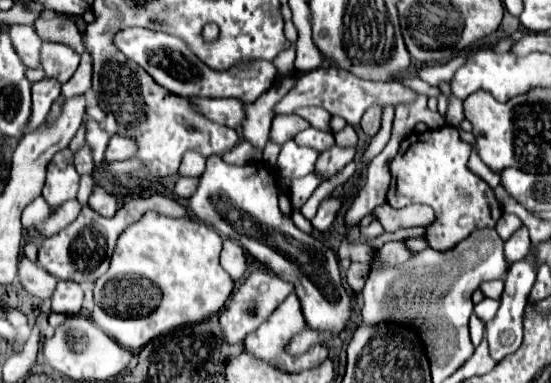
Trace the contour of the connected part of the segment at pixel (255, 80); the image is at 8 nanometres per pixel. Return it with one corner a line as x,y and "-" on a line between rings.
123,28
113,36
113,44
133,62
147,70
147,74
161,84
165,90
177,96
207,96
207,98
237,98
243,102
257,100
263,92
271,88
277,78
277,70
273,62
267,60
249,60
241,66
227,70
213,70
205,62
201,62
181,40
169,36
165,32
153,32
145,28

